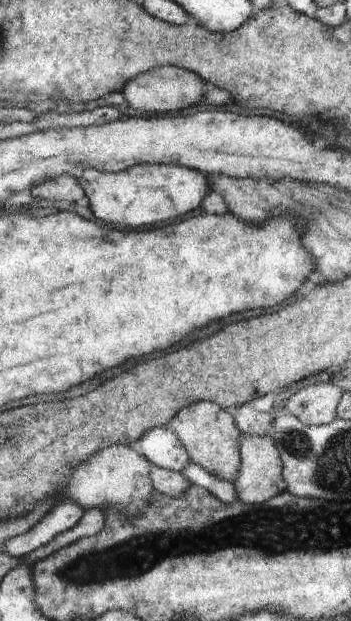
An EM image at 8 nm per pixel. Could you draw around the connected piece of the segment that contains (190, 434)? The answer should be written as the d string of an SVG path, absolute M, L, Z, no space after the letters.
M198 402L179 411L168 428L179 435L192 462L220 479L235 482L239 478L243 432L236 423L233 411L224 409L216 402Z

